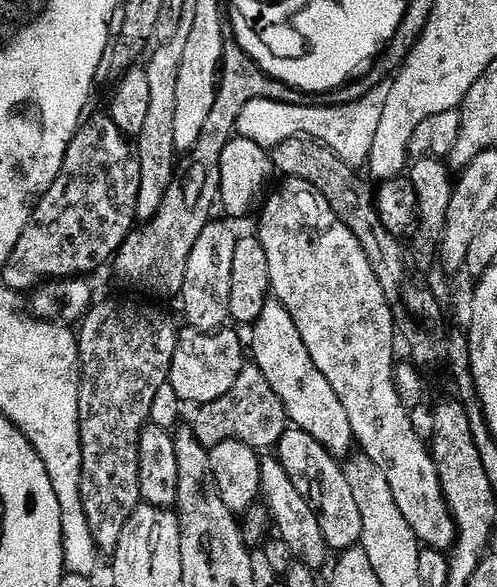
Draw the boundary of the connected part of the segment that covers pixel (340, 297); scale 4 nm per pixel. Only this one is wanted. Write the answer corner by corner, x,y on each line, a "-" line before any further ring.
285,177
283,181
280,190
274,191
269,196
268,203
265,204
264,211
260,214
259,249
266,256
271,293
276,293
276,298
280,301
279,305
287,310
289,316
294,320
294,324
298,328
298,332
302,336
302,340
306,344
318,372
322,372
322,376
326,376
326,380
330,380
330,388
334,388
338,400
342,400
342,408
346,408
346,417
350,420
355,445
364,449
361,450
363,457
374,460
374,464
378,464
378,468
382,468
382,476
386,476
386,484
390,484
390,492
394,492
394,504
398,504
398,512
402,512
402,516
406,516
406,524
410,524
414,536
429,550
447,551
456,541
456,521
452,519
448,502
444,498
438,468
436,467
436,461
432,458
429,443
425,439
424,442
420,439
420,434
416,431
411,416
408,415
411,414
409,407
402,404
402,400
396,391
396,364
398,361
396,338
398,342
398,331
396,322
392,319
390,304
382,292
382,284
378,282
378,276
374,274
374,268
370,268
370,260
366,256
366,252
362,250
362,244
358,242
358,236
354,236
354,232
350,232
350,228
346,228
346,224
342,224
342,220
338,220
334,208
330,208
330,204
326,200
326,196
322,196
322,192
318,192
314,188
314,184
310,184
301,178

